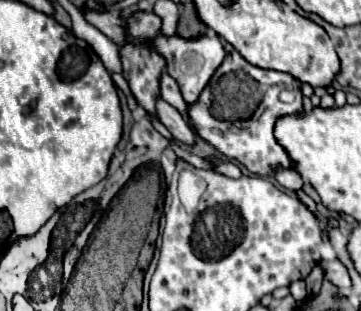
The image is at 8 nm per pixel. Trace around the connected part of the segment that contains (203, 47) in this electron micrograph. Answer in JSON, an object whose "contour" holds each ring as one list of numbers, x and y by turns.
{"contour":[[158,36,156,40,148,40,148,44,152,44,152,48,156,48,156,52,160,52,160,56,164,56,166,60,166,72,178,82,182,98,188,104,194,104,200,96,200,92,204,90,204,86,208,84,208,80,212,78,212,72,216,72,216,68,222,64,224,60,224,48,222,48,222,40,218,36,202,36,196,40,186,40,180,36]]}

